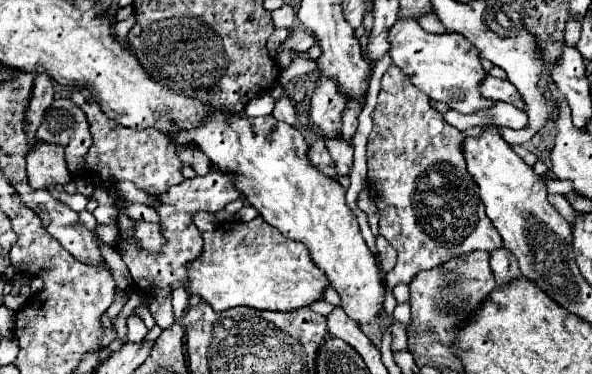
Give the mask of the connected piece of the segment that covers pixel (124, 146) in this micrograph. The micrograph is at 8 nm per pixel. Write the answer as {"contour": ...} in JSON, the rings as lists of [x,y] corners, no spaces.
{"contour":[[[75,90],[71,100],[87,114],[87,120],[91,124],[91,134],[95,136],[95,144],[87,154],[87,170],[91,170],[101,180],[107,182],[131,180],[139,190],[151,194],[161,194],[167,188],[183,182],[183,176],[179,172],[181,160],[177,158],[177,146],[165,134],[159,134],[159,130],[155,128],[137,131],[119,126],[117,122],[111,122],[111,118],[107,118],[99,110],[99,104],[85,90]]]}

